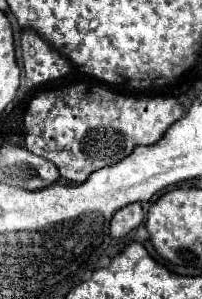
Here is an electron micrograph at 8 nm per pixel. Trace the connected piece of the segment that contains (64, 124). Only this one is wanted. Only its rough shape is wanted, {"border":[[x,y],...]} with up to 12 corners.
{"border":[[77,81],[35,95],[25,147],[83,183],[185,107]]}

